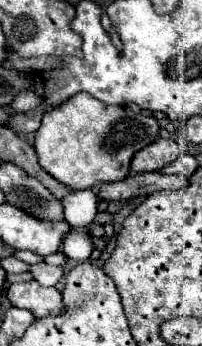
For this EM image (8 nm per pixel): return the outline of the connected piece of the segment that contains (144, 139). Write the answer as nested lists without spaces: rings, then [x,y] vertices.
[[[76,94],[60,108],[54,108],[54,112],[46,112],[42,118],[42,126],[36,132],[34,150],[38,154],[40,166],[56,178],[60,184],[72,188],[72,190],[86,190],[96,184],[104,182],[116,182],[124,180],[130,172],[130,160],[132,156],[154,142],[158,138],[158,122],[152,116],[144,116],[140,112],[134,112],[128,106],[112,106],[106,102],[100,102],[92,98],[90,94]]]

